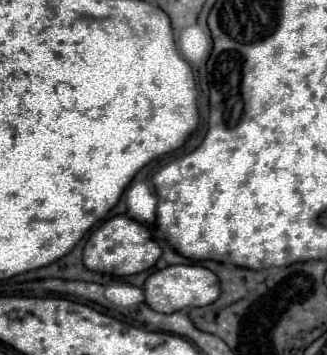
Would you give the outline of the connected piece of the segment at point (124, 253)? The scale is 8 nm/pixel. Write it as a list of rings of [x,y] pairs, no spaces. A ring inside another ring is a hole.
[[[113,216],[109,220],[105,220],[89,236],[85,250],[83,250],[83,264],[89,270],[105,272],[105,274],[113,274],[113,276],[131,276],[131,274],[145,272],[145,270],[153,268],[159,258],[161,258],[161,248],[153,240],[151,232],[143,224],[139,224],[127,216]]]

